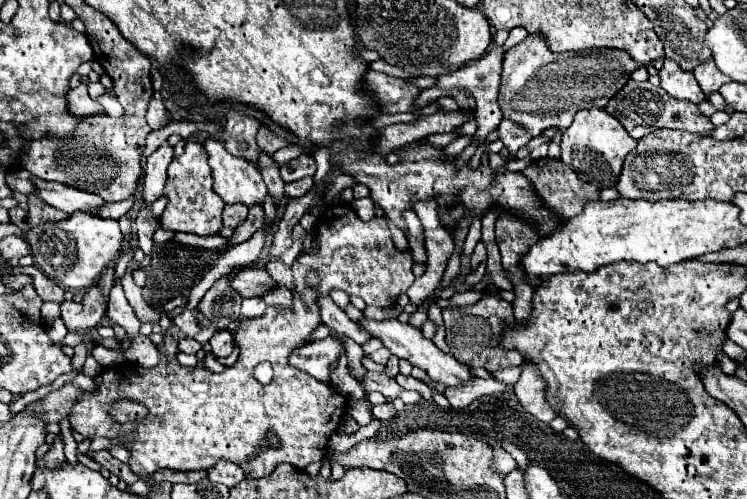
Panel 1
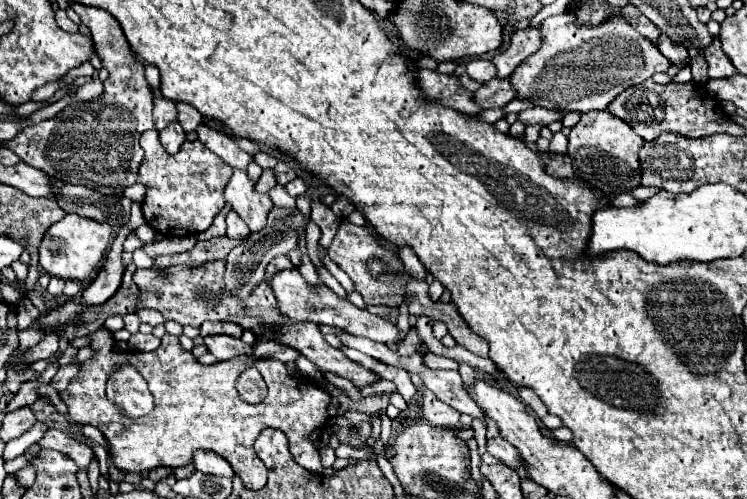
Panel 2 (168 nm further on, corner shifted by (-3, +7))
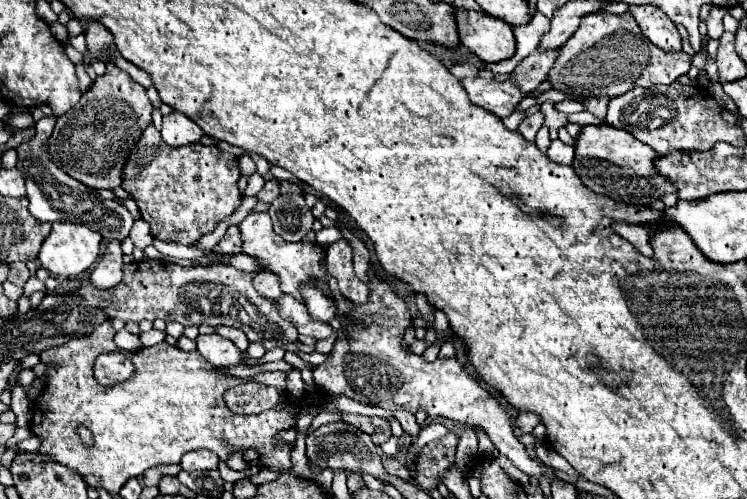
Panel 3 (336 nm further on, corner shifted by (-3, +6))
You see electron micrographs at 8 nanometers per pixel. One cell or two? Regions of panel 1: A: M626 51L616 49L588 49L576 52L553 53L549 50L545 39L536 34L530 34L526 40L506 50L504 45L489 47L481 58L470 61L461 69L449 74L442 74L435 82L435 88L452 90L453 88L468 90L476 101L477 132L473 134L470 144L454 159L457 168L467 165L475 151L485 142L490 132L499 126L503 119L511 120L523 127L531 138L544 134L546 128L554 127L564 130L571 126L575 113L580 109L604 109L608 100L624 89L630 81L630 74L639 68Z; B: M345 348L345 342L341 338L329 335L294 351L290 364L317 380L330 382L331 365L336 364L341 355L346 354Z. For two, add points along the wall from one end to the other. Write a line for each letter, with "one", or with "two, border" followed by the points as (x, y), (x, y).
A: two, border (506, 50), (501, 60), (496, 97), (496, 103), (503, 118)
B: one

